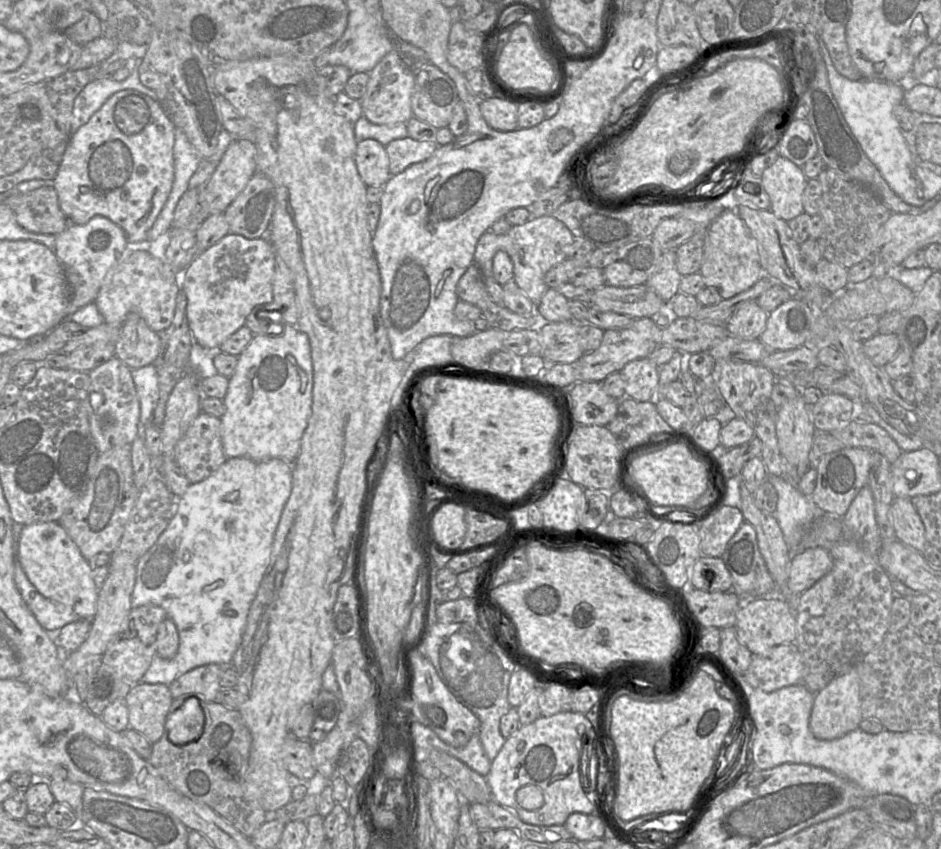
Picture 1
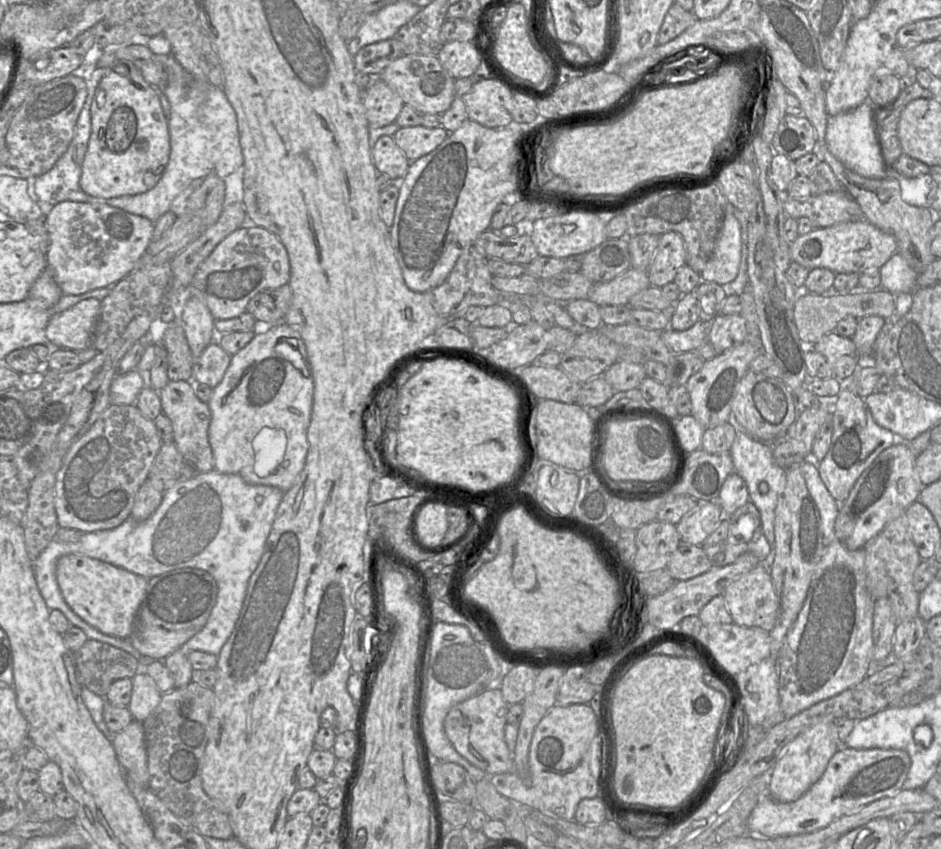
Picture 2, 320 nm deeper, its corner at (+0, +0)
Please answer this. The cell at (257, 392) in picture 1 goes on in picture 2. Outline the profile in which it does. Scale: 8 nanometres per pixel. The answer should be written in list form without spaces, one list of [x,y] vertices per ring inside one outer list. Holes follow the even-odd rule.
[[[285,322],[265,326],[258,330],[253,339],[240,351],[231,356],[230,364],[221,382],[213,388],[212,396],[208,401],[211,412],[211,421],[208,429],[208,440],[213,453],[214,469],[225,474],[239,475],[246,482],[256,485],[264,485],[278,488],[283,493],[288,491],[304,468],[309,449],[307,431],[310,425],[314,384],[312,368],[308,361],[306,348],[299,331]]]

